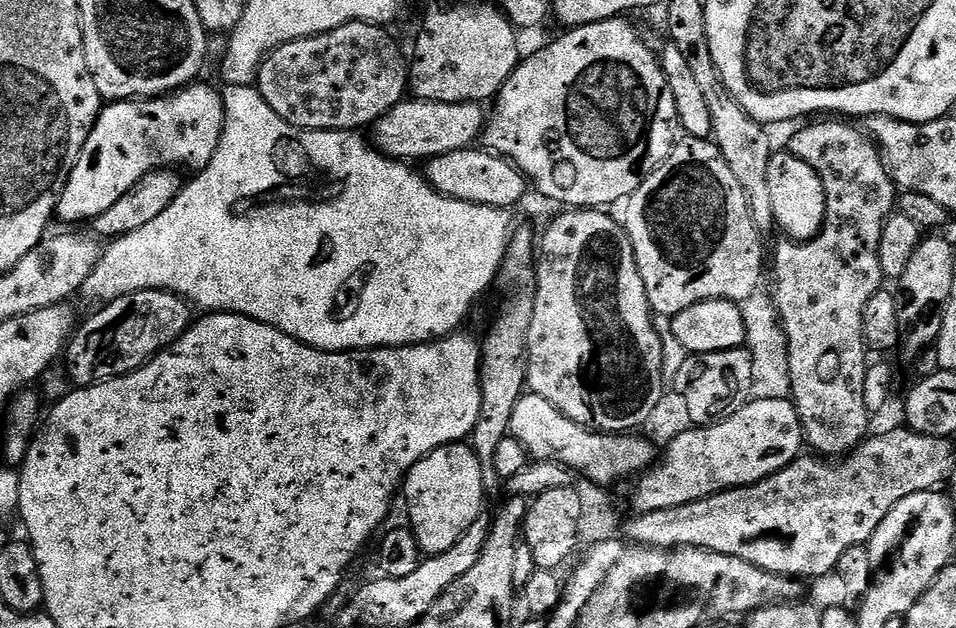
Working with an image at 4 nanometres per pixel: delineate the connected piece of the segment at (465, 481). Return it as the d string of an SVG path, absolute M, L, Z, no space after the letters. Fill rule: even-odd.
M471 443L447 444L424 456L404 477L402 496L408 499L408 516L412 533L418 538L421 553L433 556L450 550L466 526L484 511L485 465L476 457Z

